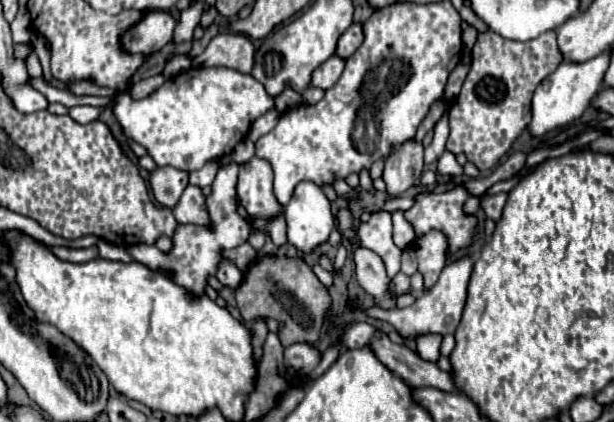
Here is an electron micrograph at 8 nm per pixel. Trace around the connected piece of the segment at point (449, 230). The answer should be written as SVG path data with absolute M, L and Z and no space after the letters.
M454 189L448 193L440 193L440 195L432 195L432 193L420 193L416 197L416 205L406 211L406 219L414 225L416 235L426 233L430 229L440 229L446 237L448 237L448 253L454 253L460 247L470 245L472 235L476 231L476 217L466 217L462 213L462 205L468 199L468 193L464 189Z

